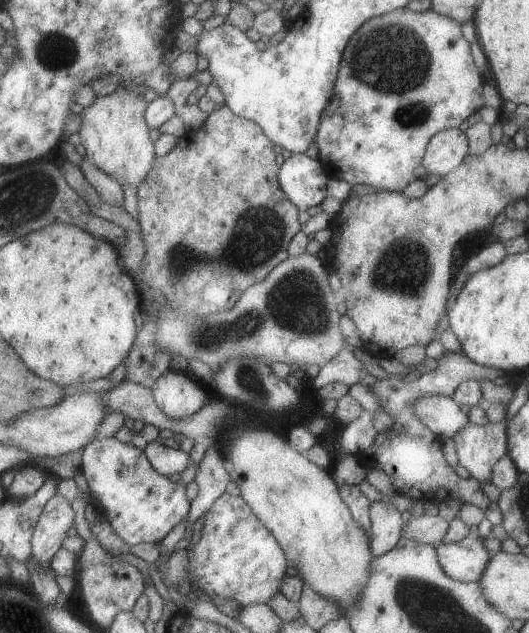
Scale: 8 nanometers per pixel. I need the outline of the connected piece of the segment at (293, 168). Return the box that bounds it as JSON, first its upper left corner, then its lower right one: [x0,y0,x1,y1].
[279,153,328,212]

